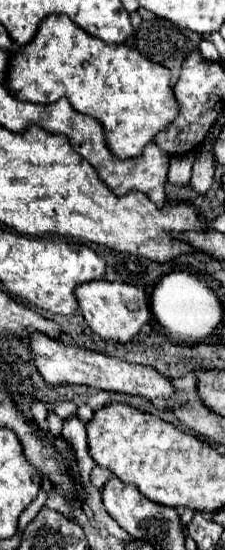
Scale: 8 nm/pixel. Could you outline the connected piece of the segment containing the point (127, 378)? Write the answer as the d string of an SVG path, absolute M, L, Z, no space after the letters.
M34 333L28 343L30 343L32 355L34 355L34 365L38 367L38 371L42 373L42 377L46 379L46 383L50 387L86 385L86 387L104 389L104 391L120 391L120 393L128 393L128 395L140 395L150 401L154 401L158 397L168 401L174 395L174 387L172 387L170 379L152 367L126 363L122 359L94 353L94 351L88 351L78 345L66 345L56 339L50 339L42 333Z

